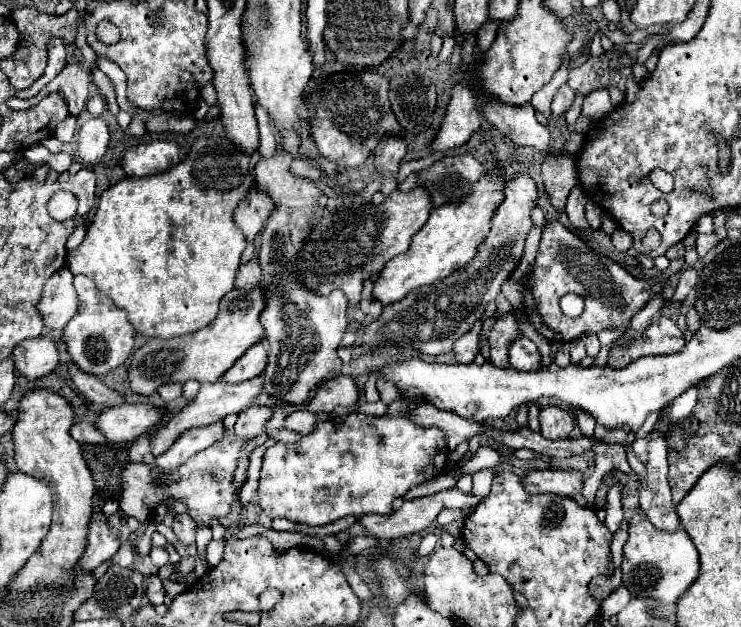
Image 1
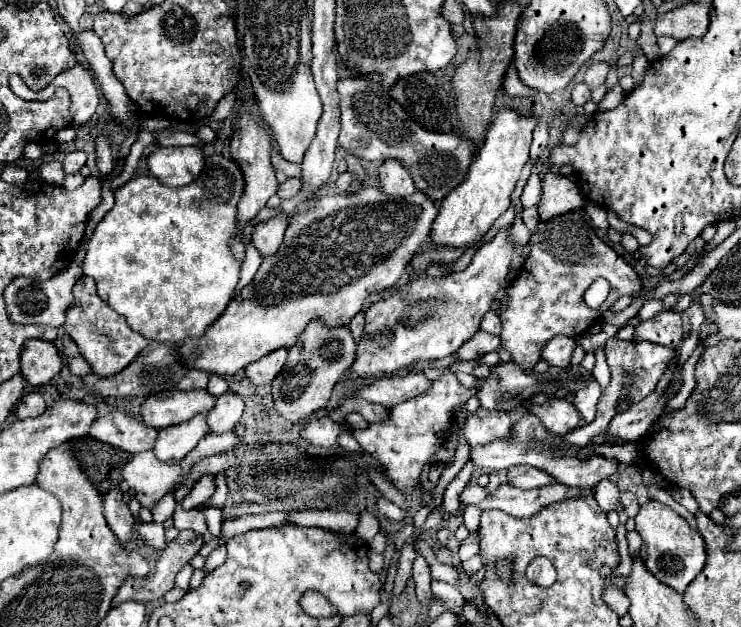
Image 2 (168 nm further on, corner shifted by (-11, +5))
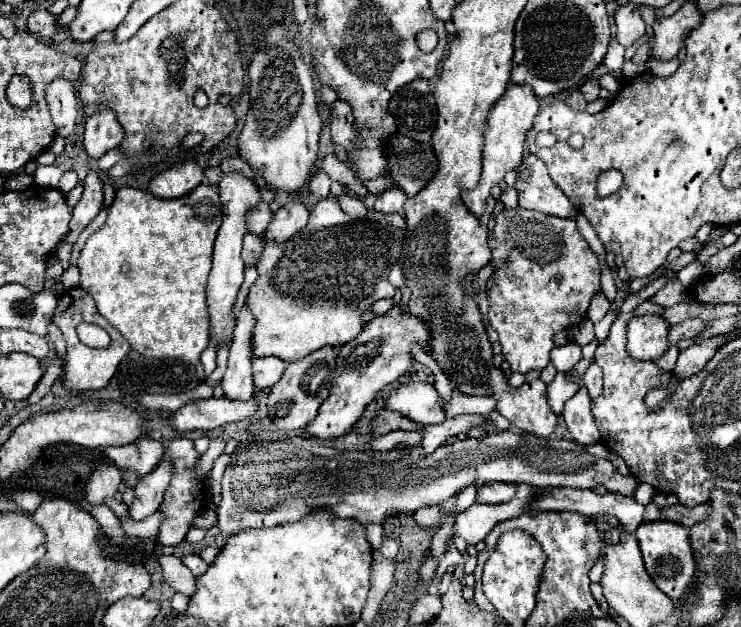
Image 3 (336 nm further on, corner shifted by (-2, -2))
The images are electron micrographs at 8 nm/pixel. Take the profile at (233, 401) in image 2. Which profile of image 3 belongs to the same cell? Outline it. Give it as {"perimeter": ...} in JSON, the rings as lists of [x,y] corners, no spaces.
{"perimeter":[[[247,307],[241,309],[235,329],[233,341],[229,349],[229,363],[227,371],[221,379],[221,387],[225,397],[231,401],[249,401],[253,397],[255,385],[251,377],[251,333],[253,333],[255,319],[247,313]]]}

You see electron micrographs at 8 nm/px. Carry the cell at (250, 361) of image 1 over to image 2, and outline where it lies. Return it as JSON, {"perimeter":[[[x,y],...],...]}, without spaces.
{"perimeter":[[[280,348],[280,350],[274,350],[272,354],[266,354],[264,358],[252,362],[248,368],[246,368],[246,376],[256,384],[256,386],[266,386],[270,384],[276,374],[282,370],[282,366],[286,364],[286,350]]]}

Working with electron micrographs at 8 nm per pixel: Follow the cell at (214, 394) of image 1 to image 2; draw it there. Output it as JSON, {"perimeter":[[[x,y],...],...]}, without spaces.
{"perimeter":[[[194,416],[184,424],[160,430],[154,446],[154,454],[162,462],[178,464],[209,433],[206,417]]]}

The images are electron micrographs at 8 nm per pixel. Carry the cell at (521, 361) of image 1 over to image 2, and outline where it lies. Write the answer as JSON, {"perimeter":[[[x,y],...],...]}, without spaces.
{"perimeter":[[[556,336],[556,338],[552,338],[552,340],[544,346],[542,358],[544,358],[546,362],[550,362],[550,366],[568,368],[574,348],[576,348],[576,340],[574,340],[574,338]]]}

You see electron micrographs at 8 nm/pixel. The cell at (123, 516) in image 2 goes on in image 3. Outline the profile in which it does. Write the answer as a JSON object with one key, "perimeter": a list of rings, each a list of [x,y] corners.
{"perimeter":[[[97,465],[85,487],[87,501],[91,505],[103,505],[105,499],[115,497],[121,483],[119,473],[121,471],[115,465]]]}

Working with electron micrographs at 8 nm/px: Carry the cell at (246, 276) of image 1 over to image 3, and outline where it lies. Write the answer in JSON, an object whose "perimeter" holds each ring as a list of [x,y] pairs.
{"perimeter":[[[261,203],[259,207],[251,209],[251,213],[247,215],[247,231],[251,235],[259,235],[263,237],[265,231],[267,231],[267,225],[271,223],[271,209],[269,209],[269,203]]]}

